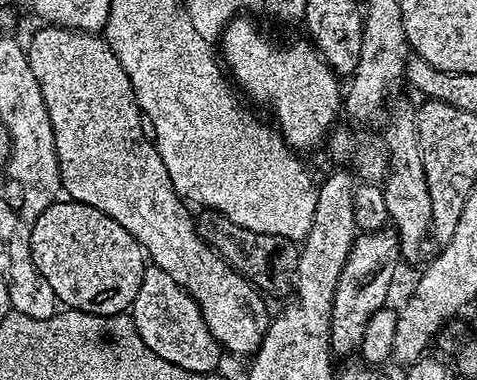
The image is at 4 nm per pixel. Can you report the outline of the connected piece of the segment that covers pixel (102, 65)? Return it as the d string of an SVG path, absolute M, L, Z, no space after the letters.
M46 24L41 28L45 29L39 30L38 33L30 39L29 45L27 41L27 52L29 54L31 69L35 71L35 79L39 83L39 91L43 93L43 103L47 107L47 115L51 119L51 131L55 137L62 190L64 190L72 200L83 203L84 205L90 205L99 211L103 211L107 215L111 215L111 219L115 219L115 223L119 223L129 232L129 234L141 244L141 248L145 251L146 258L148 258L152 264L159 266L167 275L171 275L171 279L175 279L175 283L179 283L182 288L197 301L197 305L201 309L201 314L207 323L207 327L211 331L211 335L217 340L218 345L221 346L226 354L256 354L257 349L263 343L265 330L269 328L269 322L271 320L271 313L265 310L265 301L261 298L264 297L262 290L258 289L256 285L252 285L242 273L237 273L230 267L230 265L198 235L197 222L194 214L189 214L190 206L186 204L183 198L173 189L171 175L167 175L167 167L163 167L163 159L159 155L156 144L151 140L146 126L143 124L143 114L141 108L137 106L135 91L131 87L131 79L127 79L127 71L123 71L119 59L115 59L115 55L111 51L108 43L105 42L104 36L91 33L79 33L75 29L62 29L60 25Z

